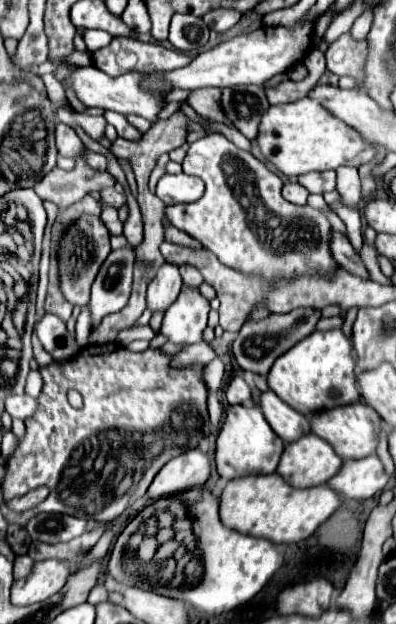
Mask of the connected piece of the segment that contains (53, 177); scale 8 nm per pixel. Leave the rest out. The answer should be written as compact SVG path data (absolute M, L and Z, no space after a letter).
M78 159L74 171L64 171L60 167L56 167L48 175L44 175L44 179L34 189L44 201L52 201L60 209L66 209L72 203L80 201L84 195L102 191L104 187L112 185L114 181L116 179L110 173L92 171Z

